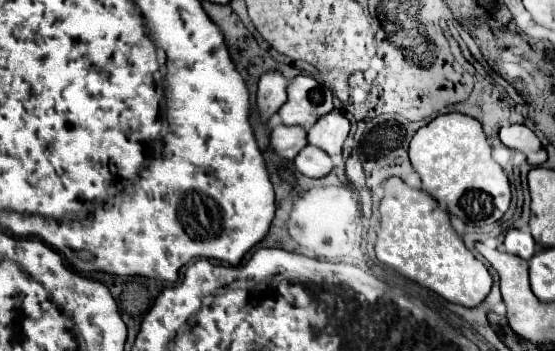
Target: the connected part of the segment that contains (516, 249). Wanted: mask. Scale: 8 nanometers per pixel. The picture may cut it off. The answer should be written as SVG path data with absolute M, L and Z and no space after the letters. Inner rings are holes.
M511 229L505 235L505 251L523 259L531 259L535 253L535 241L527 229Z

